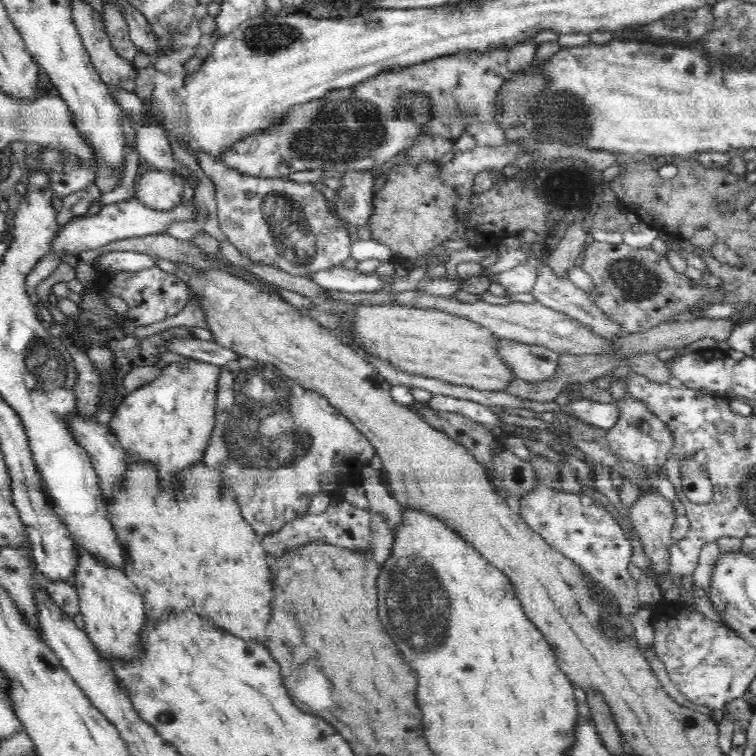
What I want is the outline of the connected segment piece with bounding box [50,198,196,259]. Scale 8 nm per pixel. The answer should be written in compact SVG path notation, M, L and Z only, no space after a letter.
M131 198L121 202L104 205L97 214L93 216L82 215L68 224L64 224L58 230L57 239L54 240L53 250L50 254L55 254L62 259L65 254L79 256L81 252L95 250L100 247L107 248L116 240L126 238L137 238L152 234L165 234L169 226L181 221L194 221L196 218L196 207L192 205L192 199L178 203L168 211L162 211L146 206L138 201L138 198Z

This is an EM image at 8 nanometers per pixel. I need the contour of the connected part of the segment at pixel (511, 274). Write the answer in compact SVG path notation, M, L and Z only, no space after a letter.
M531 258L526 263L518 264L511 270L485 275L490 279L490 283L496 283L504 286L508 294L530 293L534 290L534 284L537 282L537 270L541 262Z

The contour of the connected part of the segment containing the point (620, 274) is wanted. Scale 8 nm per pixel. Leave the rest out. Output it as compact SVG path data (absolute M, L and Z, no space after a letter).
M590 240L586 245L586 256L584 256L582 269L590 274L595 285L596 292L589 296L591 302L608 318L614 320L619 326L619 336L622 338L630 334L646 332L662 323L671 323L674 316L691 312L694 305L699 303L714 305L723 296L723 292L715 288L702 288L687 272L674 271L667 258L658 256L651 246L632 249L624 242L619 245L610 245Z

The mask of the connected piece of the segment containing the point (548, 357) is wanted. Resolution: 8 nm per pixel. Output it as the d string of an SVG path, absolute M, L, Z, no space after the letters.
M500 339L497 353L513 370L516 378L530 383L550 378L560 362L560 354L548 347L512 339Z

